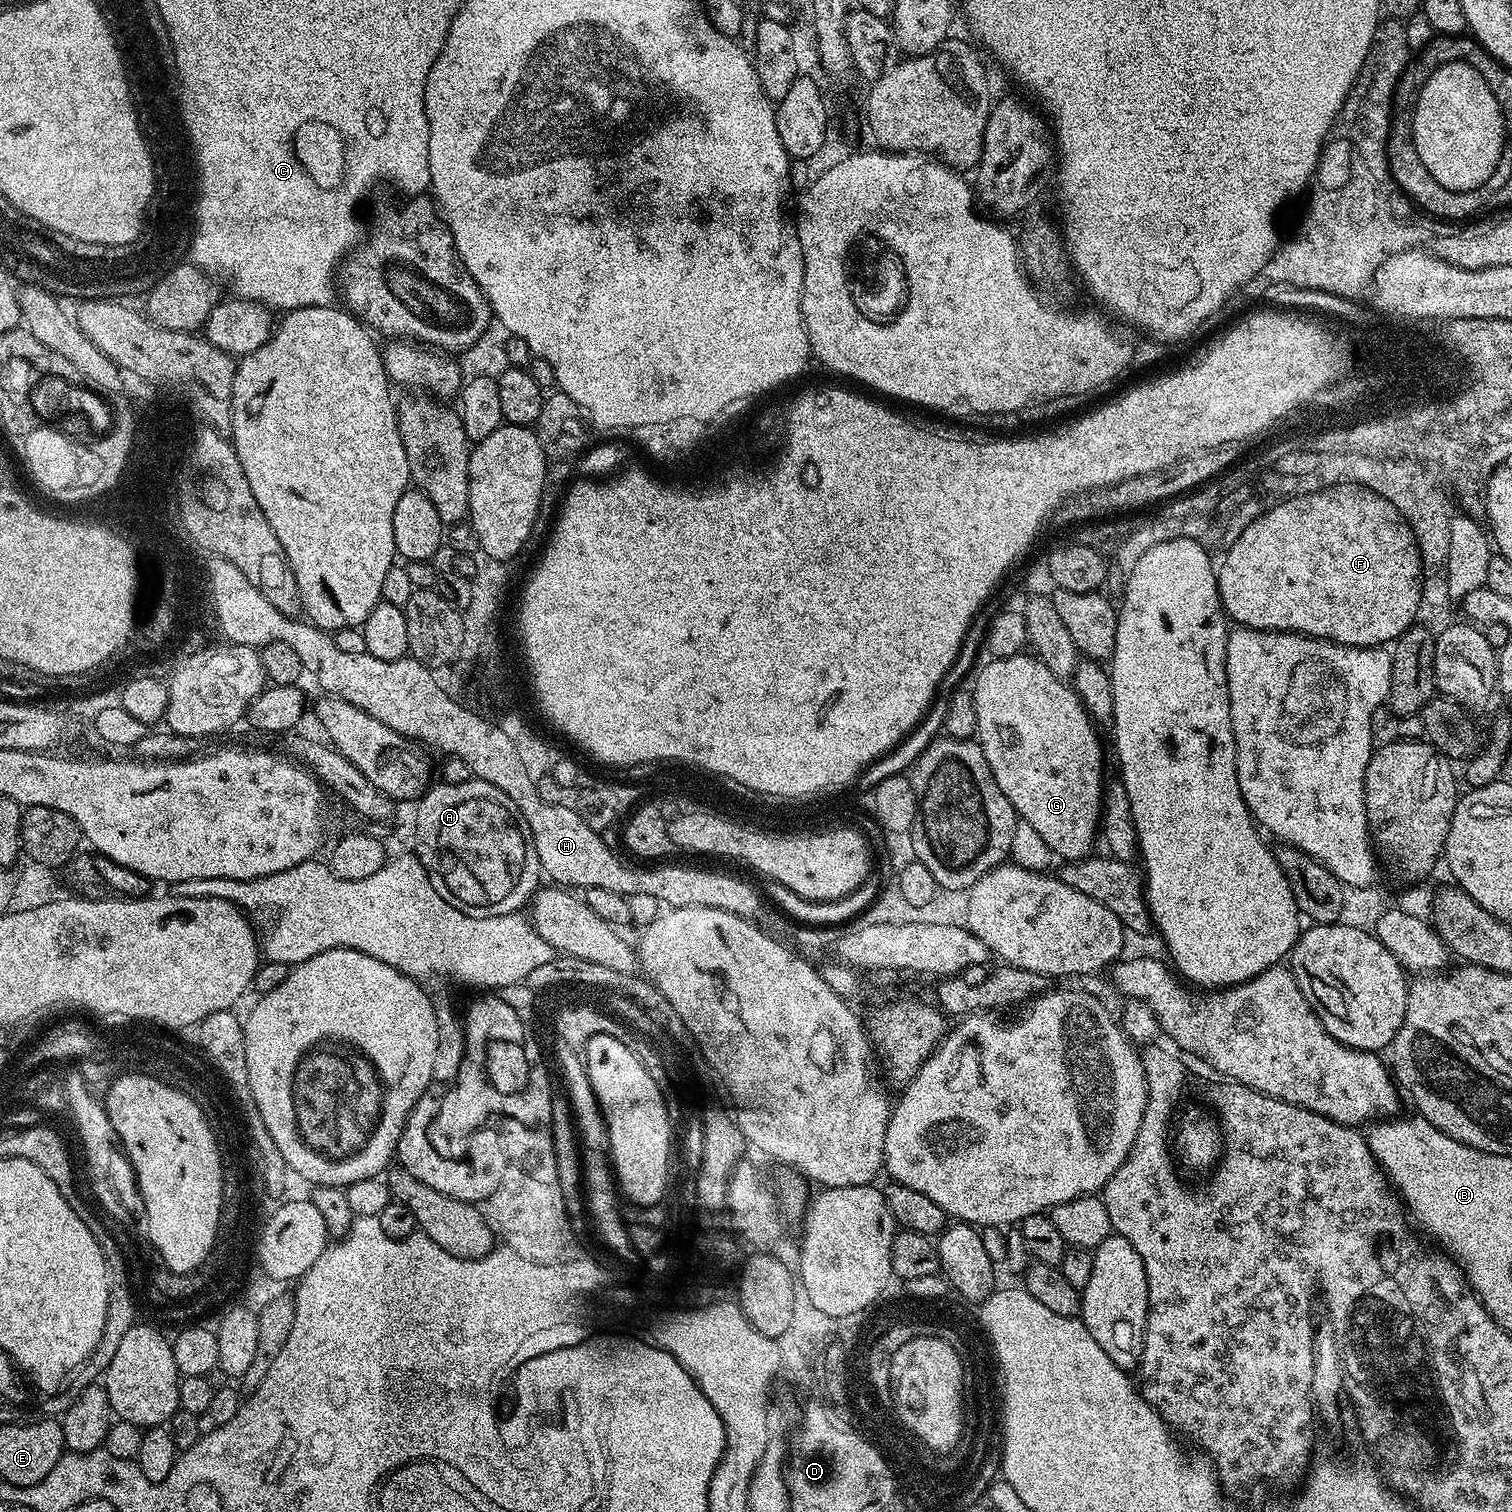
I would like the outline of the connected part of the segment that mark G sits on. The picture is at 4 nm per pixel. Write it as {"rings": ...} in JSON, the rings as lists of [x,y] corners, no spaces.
{"rings":[[[1021,654],[1002,658],[1001,660],[992,658],[987,661],[989,664],[976,676],[976,688],[974,695],[976,698],[976,713],[978,714],[978,726],[976,727],[975,739],[978,741],[982,754],[986,754],[986,762],[994,774],[994,782],[998,782],[998,790],[1010,798],[1014,806],[1017,817],[1023,823],[1034,826],[1038,830],[1042,840],[1046,842],[1049,853],[1061,856],[1061,861],[1075,862],[1083,860],[1093,851],[1092,843],[1098,840],[1098,825],[1102,820],[1102,801],[1106,796],[1106,779],[1104,780],[1104,748],[1100,745],[1101,733],[1098,731],[1088,711],[1084,709],[1084,704],[1076,695],[1075,687],[1069,686],[1065,681],[1058,679],[1044,663],[1032,654]]]}

